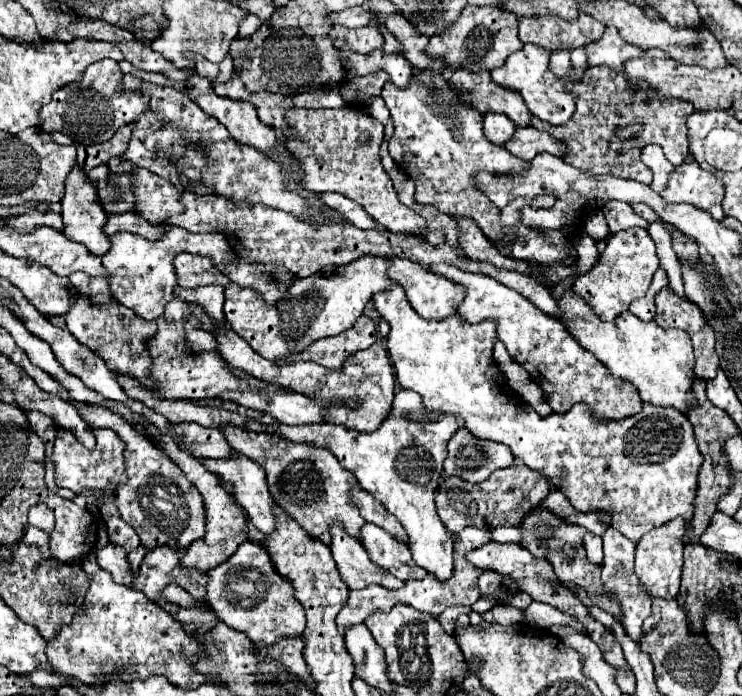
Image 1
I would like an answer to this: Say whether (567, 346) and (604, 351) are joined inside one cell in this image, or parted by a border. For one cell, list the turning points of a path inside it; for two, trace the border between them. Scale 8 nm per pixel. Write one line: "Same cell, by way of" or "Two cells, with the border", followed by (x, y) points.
Two cells, with the border (565, 325), (568, 332), (572, 333), (572, 336), (576, 338), (580, 346), (592, 352), (602, 364), (605, 364), (609, 373), (617, 376)

